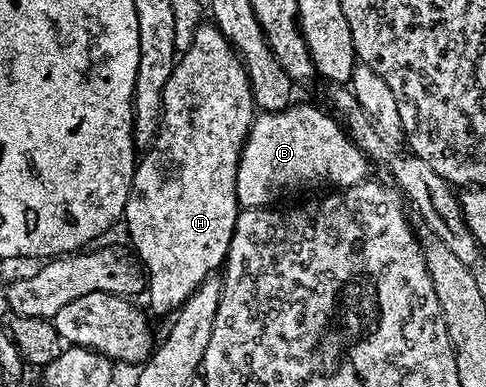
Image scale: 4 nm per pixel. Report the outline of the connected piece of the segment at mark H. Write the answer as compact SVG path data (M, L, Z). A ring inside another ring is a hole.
M202 22L191 41L190 48L180 52L179 61L174 62L173 72L167 81L167 89L163 89L163 109L161 110L161 128L157 138L153 140L151 146L144 152L137 164L137 172L133 175L133 188L129 191L127 205L123 216L123 224L129 230L128 242L135 252L142 268L147 272L147 296L149 303L158 311L165 315L176 312L203 285L203 281L210 278L214 273L222 270L225 258L229 255L231 237L235 233L235 221L239 214L239 204L237 202L237 170L241 160L241 151L245 147L245 138L249 136L249 128L253 126L255 118L255 104L249 78L245 72L245 66L241 64L241 56L234 51L233 47L223 37L223 33L212 22Z

